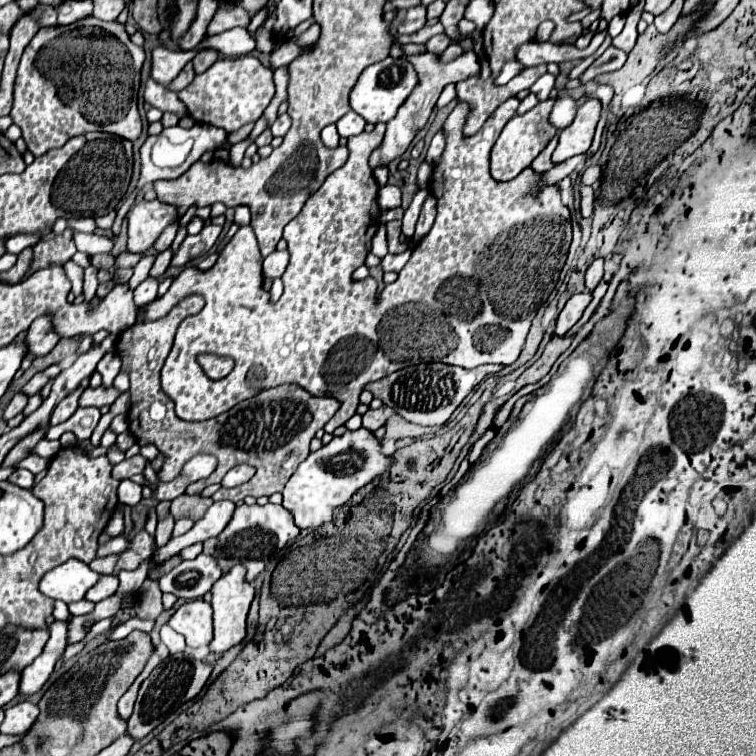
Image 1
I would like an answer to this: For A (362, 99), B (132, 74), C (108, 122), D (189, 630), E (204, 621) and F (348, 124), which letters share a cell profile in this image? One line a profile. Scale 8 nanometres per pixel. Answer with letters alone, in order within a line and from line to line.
A
B C
D E
F

